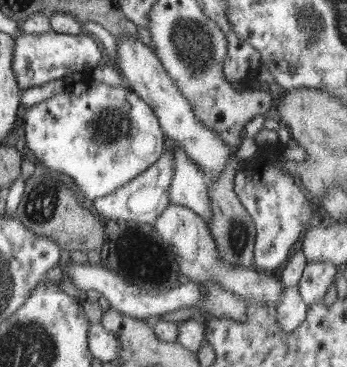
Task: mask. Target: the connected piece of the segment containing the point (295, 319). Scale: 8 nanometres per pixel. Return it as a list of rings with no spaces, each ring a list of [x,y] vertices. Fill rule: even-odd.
[[[283,284],[282,296],[277,306],[279,327],[286,332],[296,330],[307,317],[307,304],[302,300],[298,286]]]

